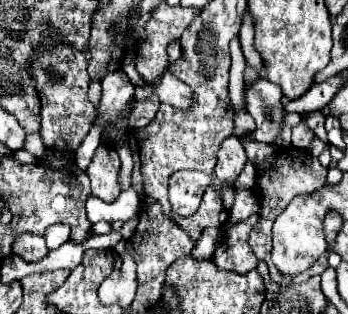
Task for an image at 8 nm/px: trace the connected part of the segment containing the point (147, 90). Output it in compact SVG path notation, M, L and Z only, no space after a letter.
M169 70L163 72L161 82L157 86L151 86L151 84L137 86L135 94L137 94L137 100L145 100L145 98L151 98L151 96L157 96L159 102L173 104L177 108L187 108L191 104L191 90L183 82L179 82Z

